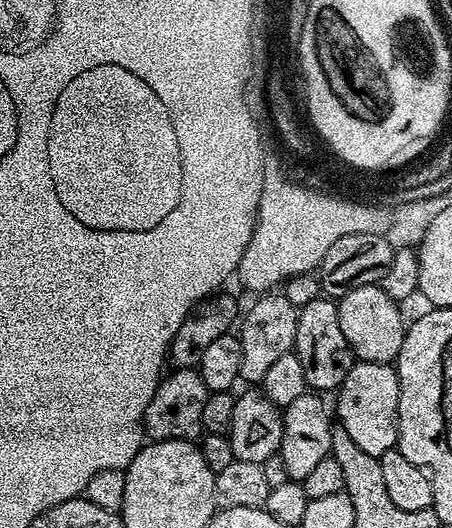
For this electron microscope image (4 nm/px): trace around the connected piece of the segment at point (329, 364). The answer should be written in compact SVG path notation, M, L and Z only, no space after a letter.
M332 298L308 300L297 311L297 334L294 353L302 364L305 382L309 389L317 388L320 392L335 393L349 374L354 357L346 338L342 334L342 326L338 322L337 301Z

